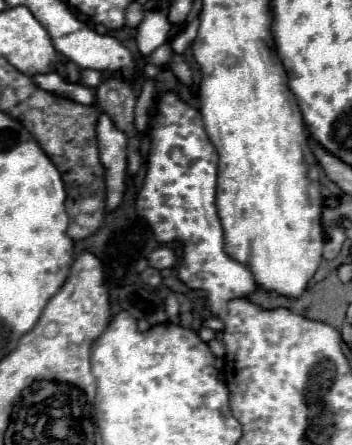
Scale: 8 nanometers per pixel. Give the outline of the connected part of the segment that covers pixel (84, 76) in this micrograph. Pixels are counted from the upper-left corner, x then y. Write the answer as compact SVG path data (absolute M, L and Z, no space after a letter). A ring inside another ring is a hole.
M81 70L81 82L89 88L97 88L101 84L101 74L95 72L95 70Z

